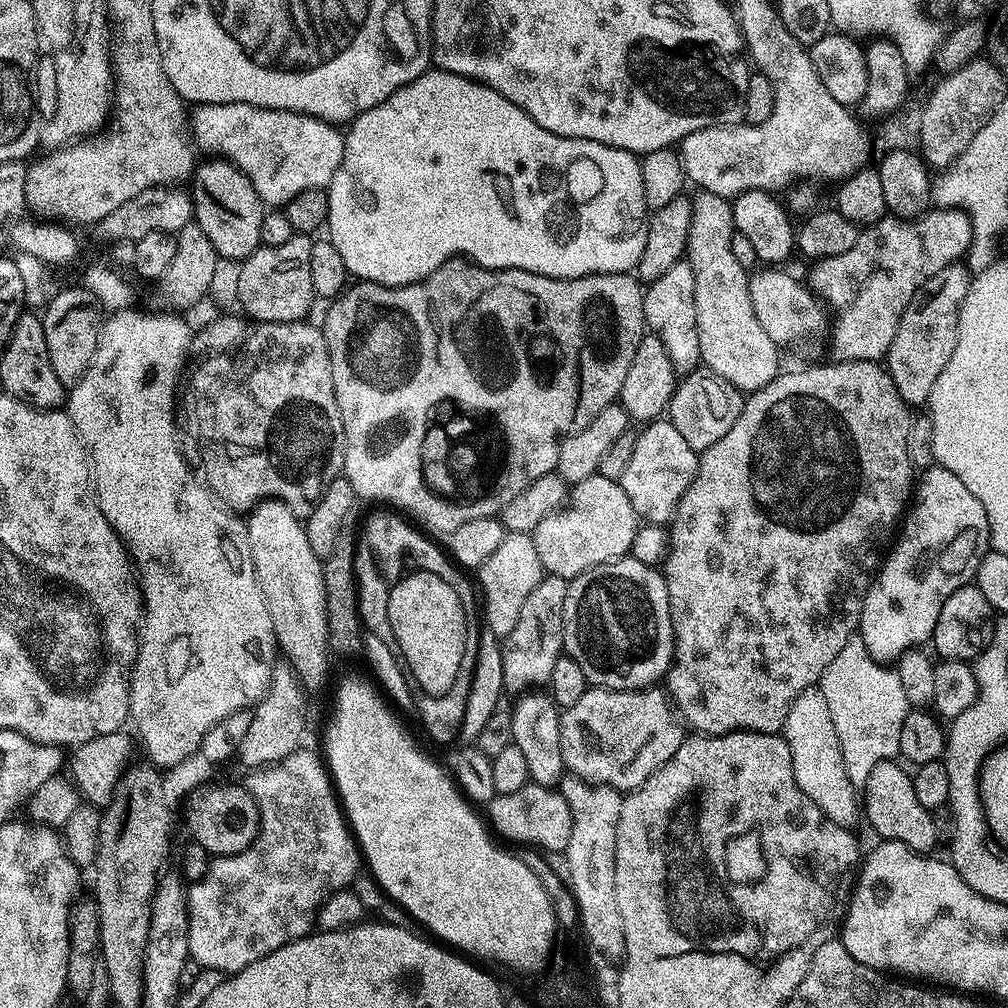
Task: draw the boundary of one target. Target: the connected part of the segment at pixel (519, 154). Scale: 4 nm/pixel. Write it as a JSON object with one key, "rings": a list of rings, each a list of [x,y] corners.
{"rings":[[[423,72],[421,76],[414,78],[414,82],[406,82],[406,86],[394,90],[394,94],[386,98],[386,102],[366,110],[351,121],[346,128],[342,162],[326,191],[326,236],[336,247],[338,254],[342,254],[346,270],[357,281],[385,284],[391,288],[425,280],[427,276],[434,274],[434,270],[438,270],[438,266],[453,258],[467,258],[483,268],[521,268],[527,272],[563,280],[615,272],[631,273],[642,258],[642,250],[646,250],[650,209],[646,206],[642,194],[640,160],[633,153],[598,142],[554,134],[538,126],[538,122],[534,122],[530,114],[514,106],[514,102],[502,98],[498,90],[453,72]]]}

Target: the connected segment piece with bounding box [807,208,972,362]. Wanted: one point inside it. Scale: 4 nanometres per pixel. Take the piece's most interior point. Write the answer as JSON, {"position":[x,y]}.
{"position":[869,287]}

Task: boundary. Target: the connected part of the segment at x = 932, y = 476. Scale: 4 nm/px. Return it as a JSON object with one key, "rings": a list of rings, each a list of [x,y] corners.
{"rings":[[[939,466],[925,468],[919,473],[910,507],[891,548],[868,585],[858,629],[866,650],[881,662],[896,662],[904,652],[927,645],[946,598],[950,598],[954,590],[975,581],[979,563],[990,549],[986,510],[982,510],[982,502],[962,486],[958,474],[950,474],[950,470]]]}

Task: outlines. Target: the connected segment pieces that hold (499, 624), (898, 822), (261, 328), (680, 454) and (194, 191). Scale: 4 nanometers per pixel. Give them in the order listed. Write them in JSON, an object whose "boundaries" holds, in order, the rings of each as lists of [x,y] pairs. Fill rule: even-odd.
{"boundaries":[[[[507,533],[502,538],[502,544],[498,546],[498,550],[494,550],[494,554],[490,554],[490,558],[486,558],[486,562],[478,569],[478,576],[480,576],[478,588],[480,592],[484,591],[482,620],[485,625],[488,623],[489,630],[497,638],[508,636],[510,630],[514,630],[514,625],[518,623],[518,614],[522,614],[522,605],[526,603],[526,598],[530,598],[530,590],[534,590],[534,586],[538,586],[538,582],[545,574],[542,562],[538,558],[538,550],[534,550],[534,542],[529,534]]],[[[895,759],[880,760],[874,770],[866,778],[862,786],[862,812],[868,815],[868,824],[877,832],[880,840],[902,842],[902,846],[910,846],[910,850],[925,854],[937,847],[938,841],[934,834],[932,813],[918,802],[914,794],[914,782],[909,769]]],[[[220,314],[217,320],[212,320],[205,326],[201,332],[197,331],[192,337],[190,345],[191,351],[196,352],[196,356],[200,361],[196,364],[196,369],[192,372],[192,420],[196,423],[196,440],[200,443],[200,460],[204,463],[204,476],[207,487],[212,489],[213,496],[224,505],[225,508],[237,513],[248,514],[257,504],[266,500],[280,500],[287,506],[294,515],[306,518],[314,510],[314,506],[322,498],[322,494],[326,490],[326,486],[330,486],[330,482],[334,482],[334,478],[341,475],[344,471],[344,423],[340,417],[340,411],[338,410],[338,402],[336,401],[336,391],[334,390],[334,378],[330,374],[330,354],[326,350],[326,338],[323,331],[319,327],[316,328],[309,322],[304,320],[295,320],[294,322],[262,322],[261,320],[253,320],[251,318],[245,319],[243,315],[237,314],[237,316],[228,316],[232,314]]],[[[666,418],[645,423],[641,428],[644,429],[639,429],[634,442],[634,454],[619,482],[641,521],[667,525],[676,513],[682,494],[686,494],[690,482],[694,480],[700,458]]],[[[208,158],[205,161],[205,164],[204,161],[197,163],[196,171],[190,181],[194,222],[198,226],[202,226],[202,234],[206,234],[206,238],[210,238],[210,246],[214,246],[217,257],[243,262],[251,252],[261,247],[262,218],[266,211],[266,205],[254,190],[252,180],[247,174],[240,172],[227,160]]]]}

